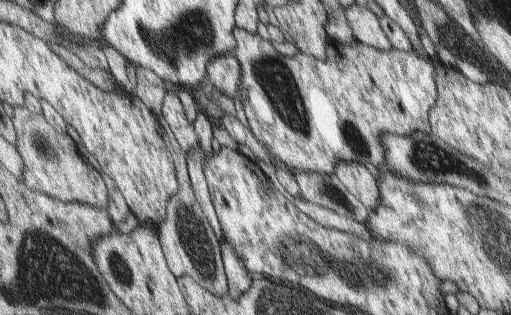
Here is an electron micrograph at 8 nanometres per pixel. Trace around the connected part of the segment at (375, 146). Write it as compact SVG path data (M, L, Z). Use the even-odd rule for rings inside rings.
M240 28L235 30L236 47L234 56L241 66L241 83L239 93L241 95L241 103L245 115L247 117L248 126L253 135L259 140L259 143L273 155L277 157L292 171L317 171L317 173L331 175L336 170L336 166L340 162L357 162L368 166L373 164L378 169L383 168L388 162L388 148L385 143L381 143L381 135L385 133L393 133L393 135L413 135L419 133L431 133L429 111L433 109L437 99L437 91L435 91L435 59L425 59L424 56L417 55L415 49L413 51L401 51L391 48L389 51L381 51L380 48L369 47L368 45L353 41L353 43L338 43L330 39L328 42L328 57L326 60L317 59L316 56L307 55L306 53L297 53L293 57L281 55L276 51L273 43L261 38L257 32L249 32Z

